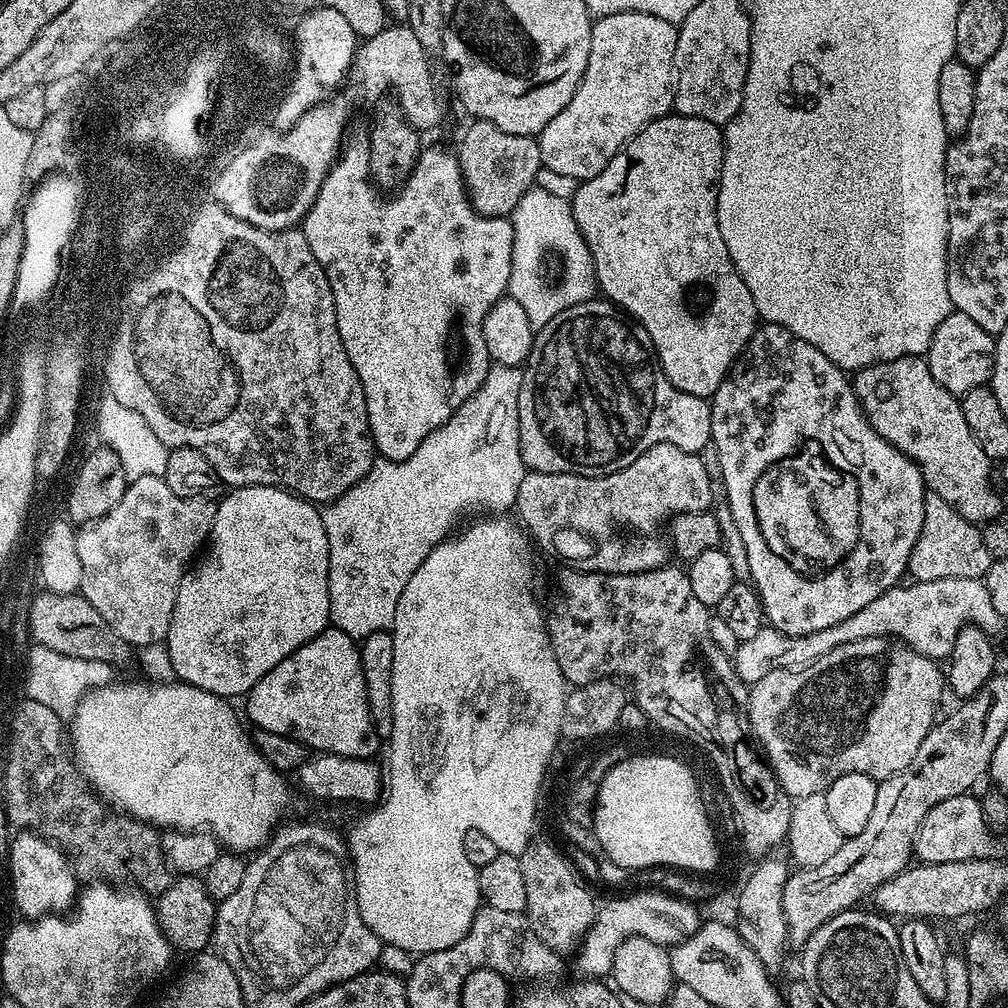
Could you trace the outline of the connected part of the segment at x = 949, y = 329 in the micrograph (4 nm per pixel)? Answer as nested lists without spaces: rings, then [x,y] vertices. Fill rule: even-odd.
[[[953,311],[938,326],[926,359],[934,382],[954,397],[965,396],[970,390],[985,387],[991,381],[996,361],[996,341],[993,333],[982,330],[978,322],[966,318],[966,314]]]

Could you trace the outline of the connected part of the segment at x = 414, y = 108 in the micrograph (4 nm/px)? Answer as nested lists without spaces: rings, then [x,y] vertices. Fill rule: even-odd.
[[[392,22],[389,23],[382,31],[373,36],[367,37],[357,47],[356,57],[352,60],[352,70],[348,74],[347,83],[352,84],[352,92],[356,96],[365,96],[368,100],[379,101],[387,88],[392,88],[395,103],[398,105],[404,117],[421,130],[427,128],[436,128],[444,120],[444,100],[440,97],[440,88],[436,85],[436,76],[432,73],[433,61],[430,59],[428,51],[418,42],[414,35],[414,30],[408,28],[407,23]]]

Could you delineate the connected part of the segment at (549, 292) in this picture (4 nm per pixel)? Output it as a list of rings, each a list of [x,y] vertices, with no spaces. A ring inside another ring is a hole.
[[[534,186],[522,196],[518,206],[511,214],[512,229],[514,230],[514,249],[511,254],[510,282],[508,283],[507,293],[514,298],[516,302],[521,303],[522,310],[530,318],[530,324],[534,330],[544,328],[550,318],[556,317],[562,310],[570,305],[578,305],[584,301],[593,299],[598,292],[596,282],[596,267],[590,254],[589,246],[582,238],[578,230],[577,223],[574,222],[574,216],[571,203],[560,199],[553,194],[546,192]],[[556,253],[562,258],[562,280],[558,286],[546,286],[542,274],[542,262],[544,256]]]

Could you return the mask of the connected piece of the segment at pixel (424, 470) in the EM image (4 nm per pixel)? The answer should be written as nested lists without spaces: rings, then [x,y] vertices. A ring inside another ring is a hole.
[[[492,364],[484,379],[484,385],[442,427],[431,432],[420,443],[418,450],[414,450],[414,454],[410,454],[410,458],[405,460],[377,459],[373,463],[372,469],[358,483],[350,486],[350,490],[346,490],[346,494],[342,494],[323,509],[322,515],[326,526],[326,542],[328,543],[328,593],[330,594],[331,627],[342,630],[351,640],[357,642],[375,632],[389,631],[394,622],[398,598],[402,598],[402,590],[406,590],[406,582],[410,582],[414,570],[418,570],[418,566],[422,566],[422,562],[426,562],[430,550],[435,548],[437,544],[441,544],[449,533],[457,527],[457,525],[455,526],[456,519],[467,508],[472,508],[475,504],[485,504],[486,507],[493,508],[496,511],[493,513],[496,514],[507,513],[504,512],[507,508],[508,511],[515,509],[518,486],[522,486],[522,478],[526,471],[524,459],[520,453],[520,431],[518,430],[518,394],[522,390],[523,381],[524,373],[520,368]]]

